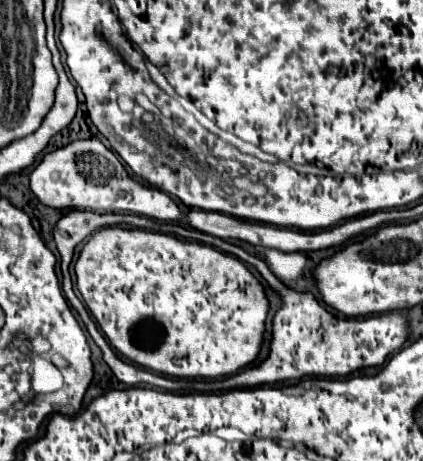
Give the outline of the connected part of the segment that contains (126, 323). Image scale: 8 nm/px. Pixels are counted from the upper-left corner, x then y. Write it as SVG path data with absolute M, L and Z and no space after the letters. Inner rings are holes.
M112 225L88 239L74 271L78 291L110 345L152 373L178 379L222 379L242 371L260 355L270 301L264 285L228 253L166 233Z

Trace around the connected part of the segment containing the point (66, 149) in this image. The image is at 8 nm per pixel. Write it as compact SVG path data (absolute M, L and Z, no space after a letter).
M98 139L72 141L42 157L30 173L30 189L40 203L56 209L84 209L84 211L124 211L138 213L160 221L178 221L182 211L160 189L134 181L118 157L106 149Z

